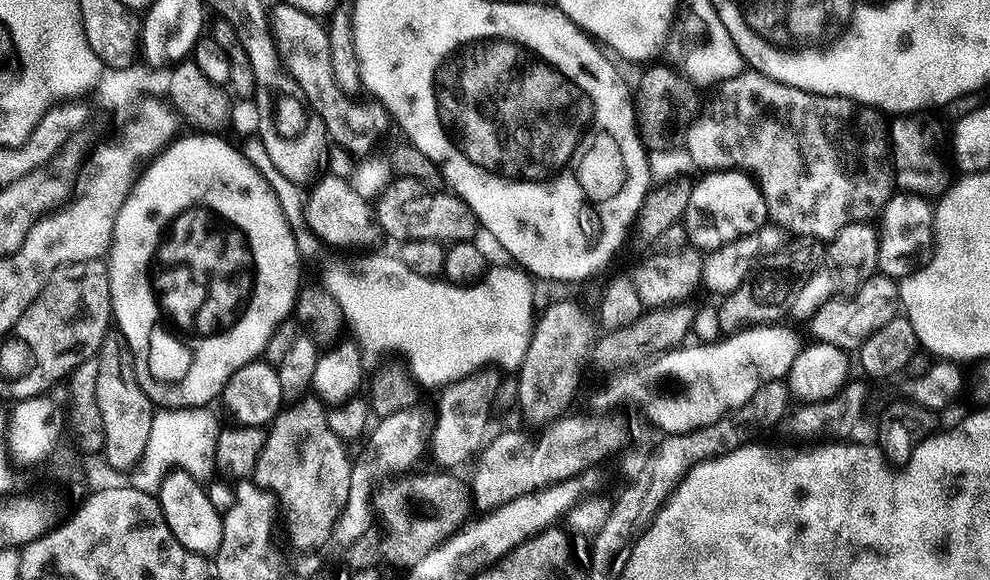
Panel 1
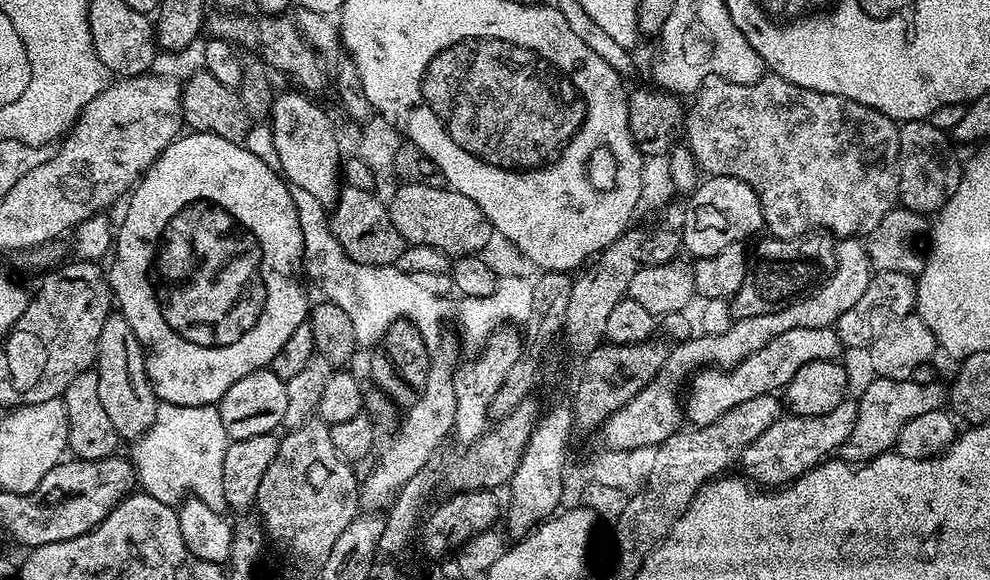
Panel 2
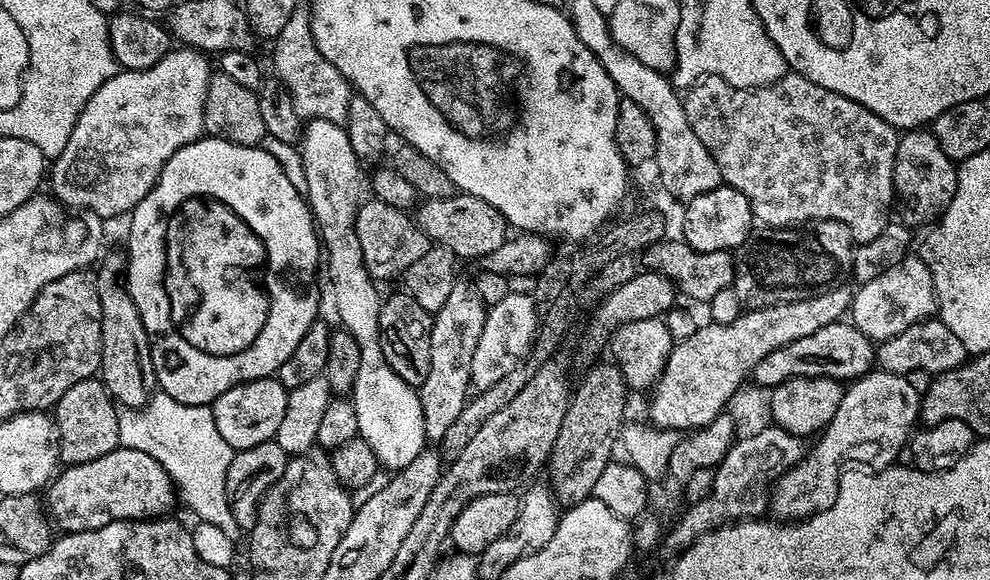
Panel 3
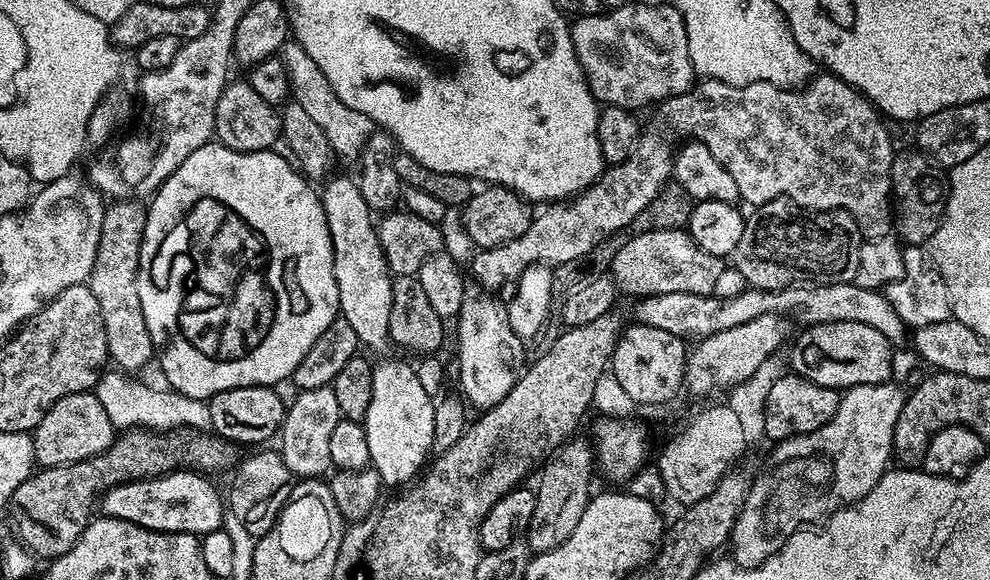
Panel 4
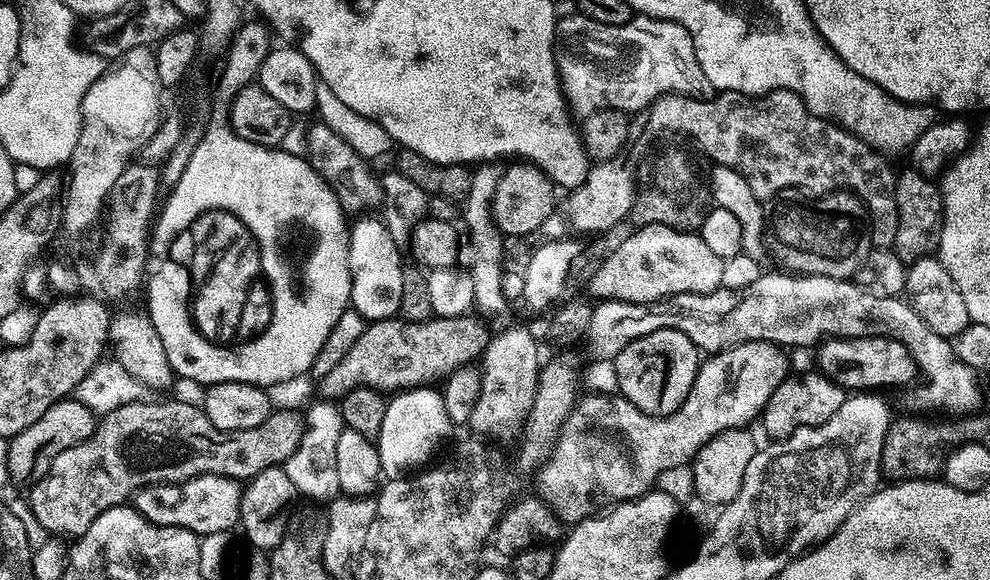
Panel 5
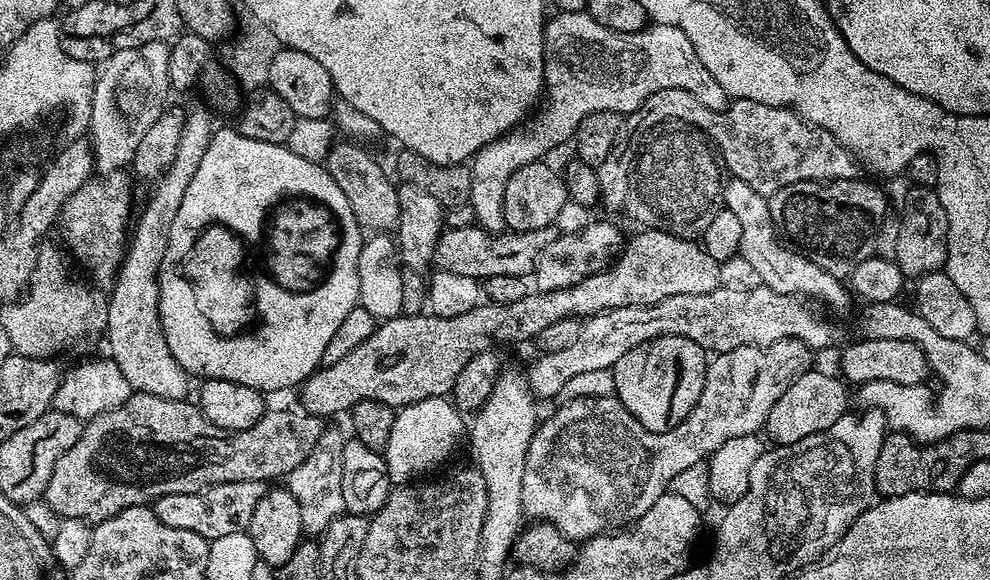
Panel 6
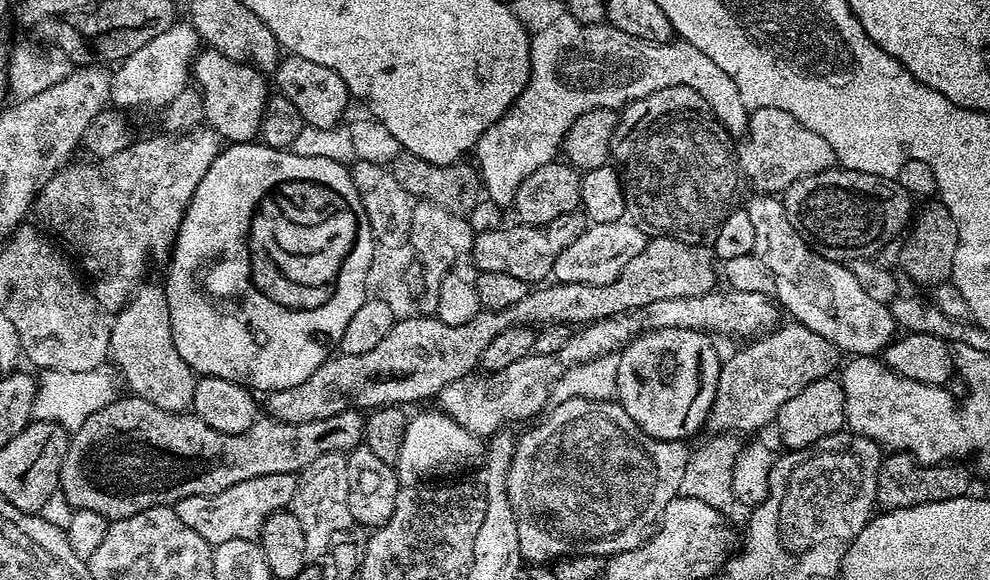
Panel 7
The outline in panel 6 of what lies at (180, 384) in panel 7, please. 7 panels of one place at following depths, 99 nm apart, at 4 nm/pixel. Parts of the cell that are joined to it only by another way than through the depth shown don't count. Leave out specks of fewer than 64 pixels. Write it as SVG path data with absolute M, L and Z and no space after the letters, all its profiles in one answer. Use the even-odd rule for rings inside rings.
M174 154L174 162L168 165L159 177L156 189L134 224L134 233L127 245L124 262L111 285L108 299L108 348L110 358L126 374L126 382L138 392L154 394L158 398L171 400L185 399L189 394L188 380L190 374L170 354L170 346L166 346L166 334L160 321L160 267L168 245L168 231L172 225L174 214L178 214L178 206L182 206L182 198L186 194L186 186L194 178L198 170L198 162L194 166L182 164L179 154Z

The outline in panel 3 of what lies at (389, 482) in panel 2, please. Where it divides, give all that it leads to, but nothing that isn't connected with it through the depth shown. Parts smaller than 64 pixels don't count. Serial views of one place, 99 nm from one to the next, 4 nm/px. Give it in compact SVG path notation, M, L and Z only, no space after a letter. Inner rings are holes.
M457 279L446 302L433 315L430 338L430 366L419 387L425 439L443 441L447 427L461 414L470 394L469 372L475 347L481 338L488 306L473 288L471 281Z

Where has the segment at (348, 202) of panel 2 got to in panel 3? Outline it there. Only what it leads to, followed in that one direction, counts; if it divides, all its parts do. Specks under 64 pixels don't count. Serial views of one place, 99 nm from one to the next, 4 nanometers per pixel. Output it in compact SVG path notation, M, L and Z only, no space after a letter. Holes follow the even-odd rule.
M368 198L361 203L356 215L358 246L362 246L362 262L373 280L383 282L403 277L404 271L430 246L428 235L416 225L415 219L407 211L388 206L386 202Z

